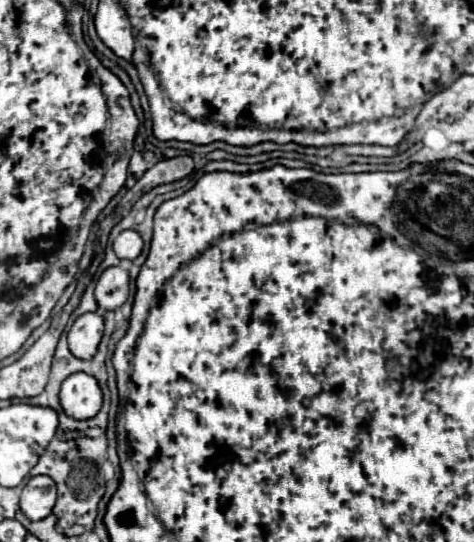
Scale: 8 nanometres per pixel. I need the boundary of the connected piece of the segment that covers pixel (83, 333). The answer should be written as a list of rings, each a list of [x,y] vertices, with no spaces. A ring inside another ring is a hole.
[[[88,312],[82,314],[70,328],[68,332],[68,344],[70,352],[82,360],[90,360],[104,334],[104,320],[98,312]]]

